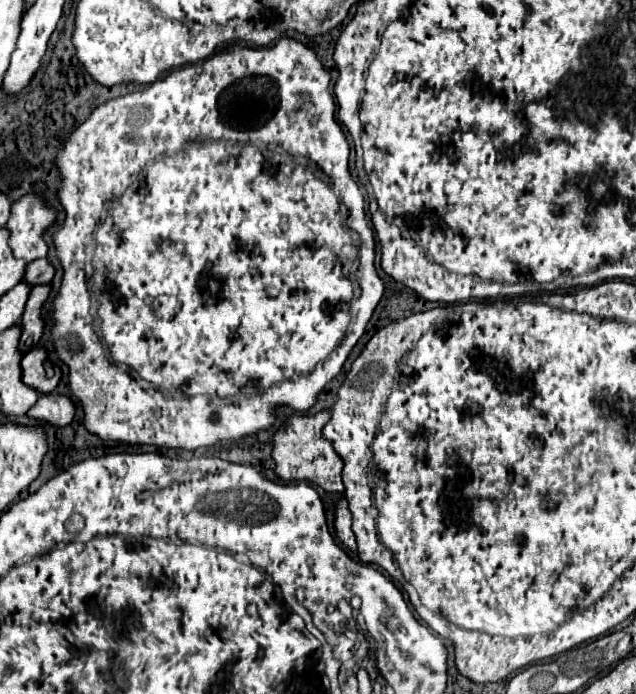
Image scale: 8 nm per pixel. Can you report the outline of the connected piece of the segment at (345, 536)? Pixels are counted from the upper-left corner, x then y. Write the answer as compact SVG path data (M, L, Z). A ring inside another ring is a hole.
M340 500L338 508L336 508L336 522L334 522L336 534L350 550L356 552L356 540L354 540L354 534L350 530L350 524L352 524L352 516L350 516L348 504L346 504L346 500Z

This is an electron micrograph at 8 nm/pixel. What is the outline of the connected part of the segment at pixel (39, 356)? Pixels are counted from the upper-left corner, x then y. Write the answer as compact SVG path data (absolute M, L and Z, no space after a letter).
M34 346L22 358L22 380L26 380L26 384L30 384L42 394L52 392L62 380L62 370L56 368L56 374L48 376L46 364L48 364L46 346Z

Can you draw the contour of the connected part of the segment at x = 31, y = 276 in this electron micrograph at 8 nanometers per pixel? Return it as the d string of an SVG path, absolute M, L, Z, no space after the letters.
M40 258L40 260L32 260L26 268L26 282L36 286L36 284L48 284L52 282L56 270L50 264L48 258Z

